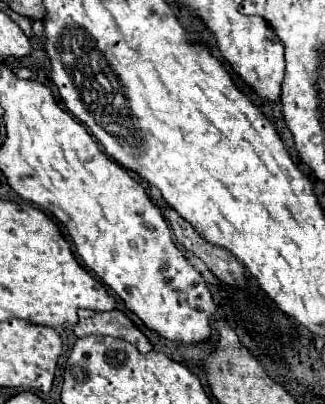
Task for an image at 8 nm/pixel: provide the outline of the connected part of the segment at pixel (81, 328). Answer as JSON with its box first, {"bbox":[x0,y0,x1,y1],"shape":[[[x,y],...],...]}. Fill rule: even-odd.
{"bbox":[73,310,153,354],"shape":[[[79,310],[79,322],[73,328],[75,336],[113,336],[122,338],[135,344],[139,352],[147,354],[153,346],[145,338],[141,330],[133,326],[133,322],[121,312],[121,310],[111,310],[111,312],[89,312],[89,310]]]}

